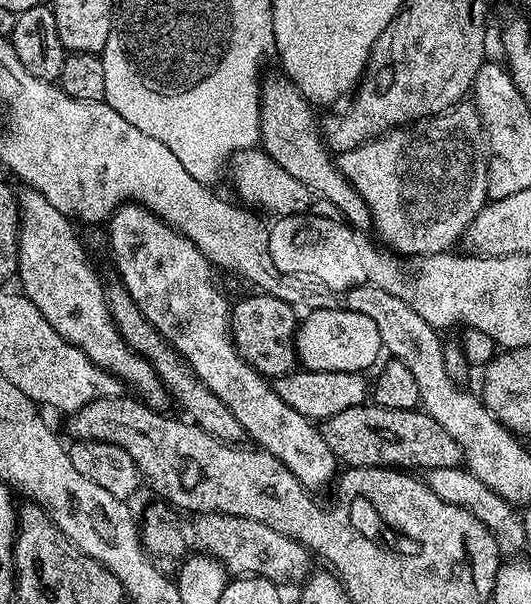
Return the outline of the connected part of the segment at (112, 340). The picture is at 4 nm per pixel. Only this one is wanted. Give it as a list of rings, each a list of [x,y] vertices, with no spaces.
[[[25,188],[23,192],[18,197],[20,203],[18,281],[24,284],[22,286],[24,296],[30,299],[30,303],[34,303],[34,307],[38,307],[38,311],[42,311],[42,315],[50,323],[50,327],[54,327],[54,331],[58,331],[58,335],[62,335],[62,339],[74,343],[74,347],[81,349],[95,365],[120,378],[125,386],[133,385],[141,393],[137,394],[153,409],[163,410],[165,408],[163,405],[169,404],[170,401],[168,390],[158,379],[154,367],[150,367],[150,363],[145,357],[139,357],[120,334],[112,318],[112,313],[108,310],[105,282],[100,282],[99,275],[92,270],[92,265],[88,262],[88,257],[84,254],[79,239],[76,238],[75,227],[77,228],[77,226],[74,224],[73,218],[58,211],[58,207],[54,207],[54,203],[50,203],[50,199],[46,199],[46,195],[36,192],[35,189]]]

